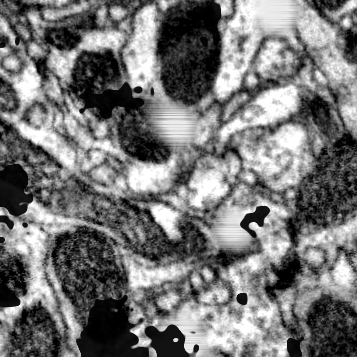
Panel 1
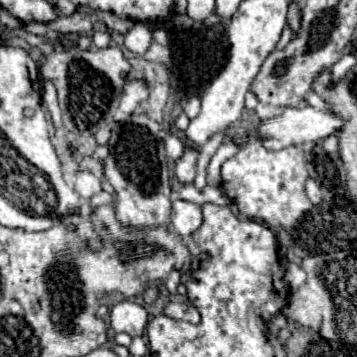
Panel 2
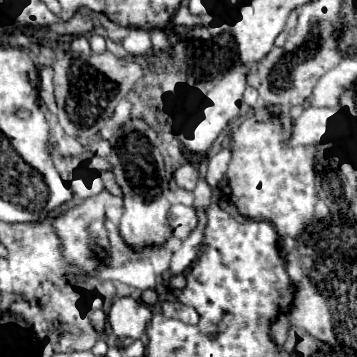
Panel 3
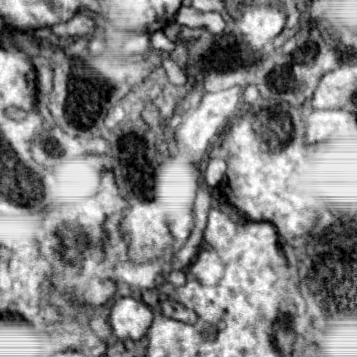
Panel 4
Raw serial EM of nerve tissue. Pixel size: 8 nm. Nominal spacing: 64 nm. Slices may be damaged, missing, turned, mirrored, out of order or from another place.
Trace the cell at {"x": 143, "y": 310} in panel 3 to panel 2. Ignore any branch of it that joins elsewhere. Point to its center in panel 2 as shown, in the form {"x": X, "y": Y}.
{"x": 127, "y": 316}

